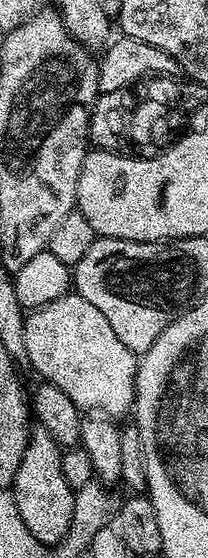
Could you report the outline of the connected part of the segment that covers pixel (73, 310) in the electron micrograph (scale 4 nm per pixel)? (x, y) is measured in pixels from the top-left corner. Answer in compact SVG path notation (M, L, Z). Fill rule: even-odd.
M69 293L45 307L35 308L24 320L27 362L32 363L39 378L58 385L81 412L100 412L109 417L133 410L136 402L137 352L126 349L86 297Z

